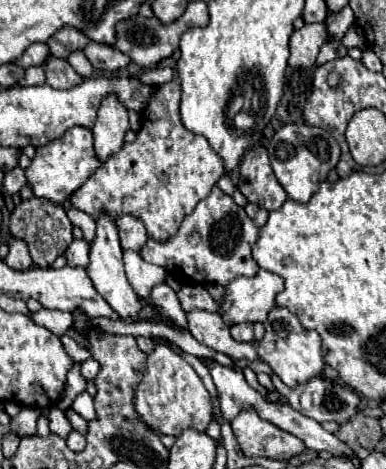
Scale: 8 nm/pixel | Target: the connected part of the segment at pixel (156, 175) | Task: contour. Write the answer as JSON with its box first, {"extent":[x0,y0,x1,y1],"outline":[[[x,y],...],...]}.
{"extent":[69,79,225,239],"outline":[[[175,79],[159,85],[141,111],[141,129],[137,139],[125,143],[119,153],[103,161],[103,165],[69,197],[69,205],[85,211],[93,219],[101,213],[107,213],[111,219],[133,215],[141,219],[151,239],[171,239],[181,221],[225,175],[225,167],[209,143],[205,143],[201,135],[193,135],[181,127],[181,117],[177,115],[179,99],[181,87]]]}

